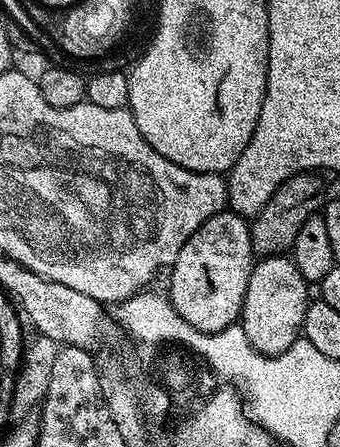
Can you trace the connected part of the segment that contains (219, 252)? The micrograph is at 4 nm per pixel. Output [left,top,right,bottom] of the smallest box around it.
[168,209,255,333]

